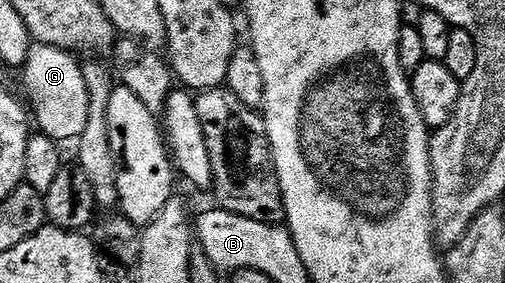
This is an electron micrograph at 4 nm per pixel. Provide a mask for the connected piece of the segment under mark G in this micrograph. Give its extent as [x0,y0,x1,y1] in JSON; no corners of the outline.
[23,44,89,143]

